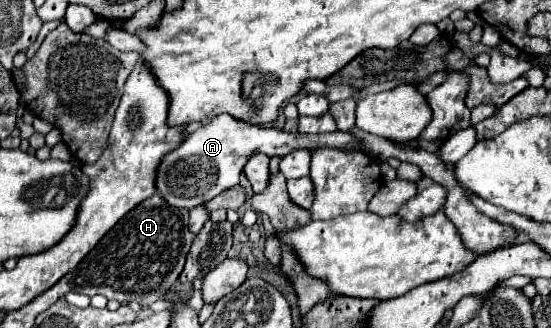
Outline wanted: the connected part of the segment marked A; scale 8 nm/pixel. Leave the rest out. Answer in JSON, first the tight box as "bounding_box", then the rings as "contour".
{"bounding_box":[155,114,363,208],"contour":[[[219,114],[205,126],[197,128],[193,134],[183,140],[177,150],[167,154],[159,168],[155,186],[161,198],[175,208],[195,208],[207,204],[221,192],[227,192],[239,184],[239,172],[247,164],[247,160],[263,152],[267,156],[285,156],[295,148],[339,148],[339,150],[363,150],[359,140],[349,132],[331,132],[331,134],[287,134],[277,128],[263,128],[263,126],[245,126],[245,122],[231,118],[229,114]]]}

